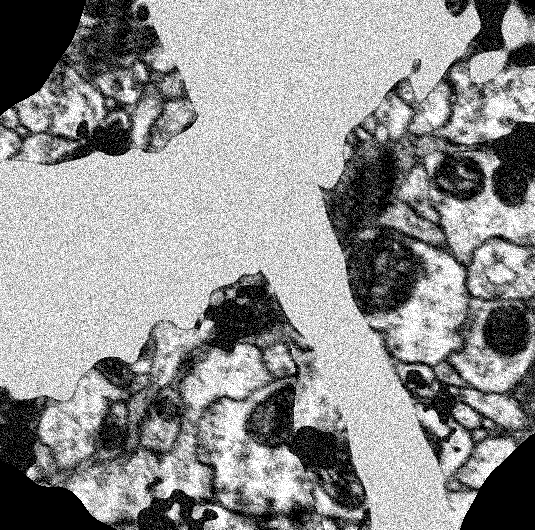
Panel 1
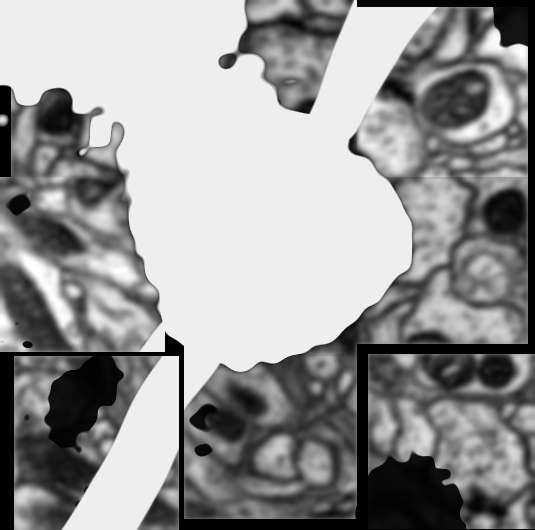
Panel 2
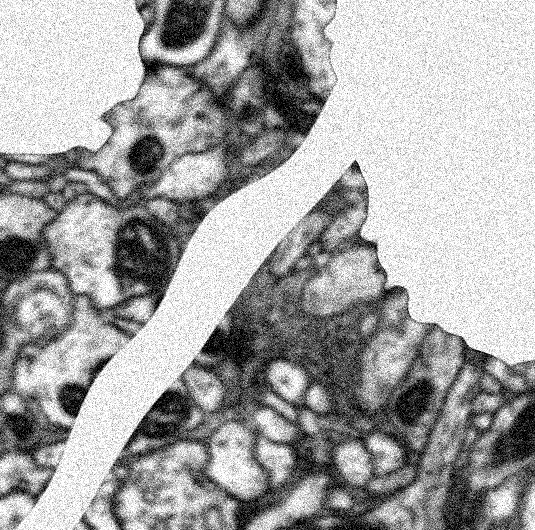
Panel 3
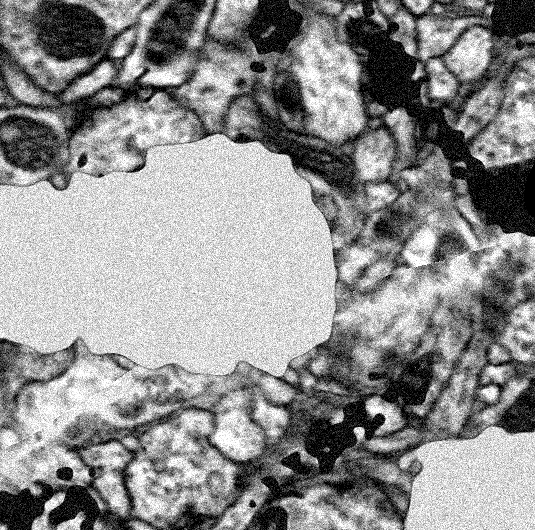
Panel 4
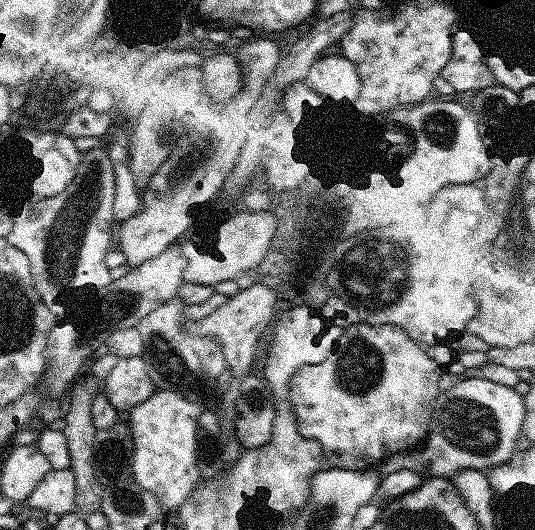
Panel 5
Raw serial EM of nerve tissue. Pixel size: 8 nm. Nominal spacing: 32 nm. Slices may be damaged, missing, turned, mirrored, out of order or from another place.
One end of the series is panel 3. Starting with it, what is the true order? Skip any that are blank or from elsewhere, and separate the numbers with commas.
3, 4, 2, 5, 1

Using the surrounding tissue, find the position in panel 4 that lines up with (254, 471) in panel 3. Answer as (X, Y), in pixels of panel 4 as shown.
(252, 434)

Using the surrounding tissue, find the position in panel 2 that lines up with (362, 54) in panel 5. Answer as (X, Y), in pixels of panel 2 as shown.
(443, 461)

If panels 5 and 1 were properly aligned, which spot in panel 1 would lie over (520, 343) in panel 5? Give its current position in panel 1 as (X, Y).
(494, 392)

